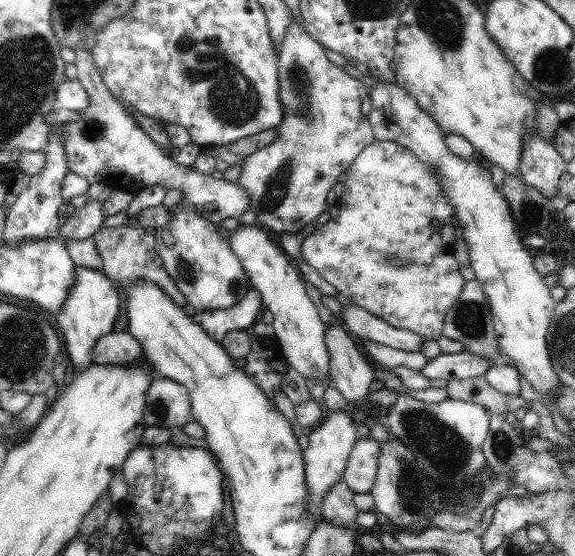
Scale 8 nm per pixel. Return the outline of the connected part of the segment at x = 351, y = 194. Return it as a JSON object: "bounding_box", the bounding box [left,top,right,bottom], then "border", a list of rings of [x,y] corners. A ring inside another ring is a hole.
{"bounding_box":[300,140,466,341],"border":[[[374,140],[366,149],[360,152],[353,164],[346,171],[346,182],[342,189],[342,195],[338,201],[340,215],[335,219],[322,220],[315,231],[309,237],[306,237],[300,245],[300,256],[310,267],[313,267],[322,278],[330,285],[336,288],[336,291],[342,293],[344,297],[348,297],[351,303],[366,309],[372,315],[386,321],[386,324],[392,325],[395,329],[404,329],[410,331],[425,341],[438,340],[442,336],[442,331],[446,323],[446,312],[457,303],[462,293],[462,288],[465,286],[466,280],[461,275],[461,265],[455,258],[452,247],[442,241],[441,231],[434,229],[434,221],[438,221],[440,226],[456,226],[456,208],[450,205],[450,200],[446,198],[446,190],[444,183],[433,173],[433,168],[426,165],[413,151],[410,151],[406,146],[400,145],[394,141]]]}

